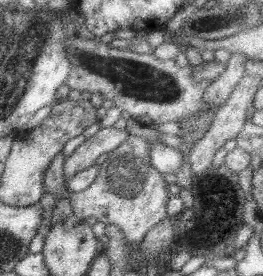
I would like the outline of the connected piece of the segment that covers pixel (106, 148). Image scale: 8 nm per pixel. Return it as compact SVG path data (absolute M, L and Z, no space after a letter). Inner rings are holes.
M100 127L98 131L85 138L72 153L63 160L63 186L67 186L68 180L81 170L86 170L92 166L94 160L100 154L108 153L122 144L128 136L126 129L116 129L114 127Z

